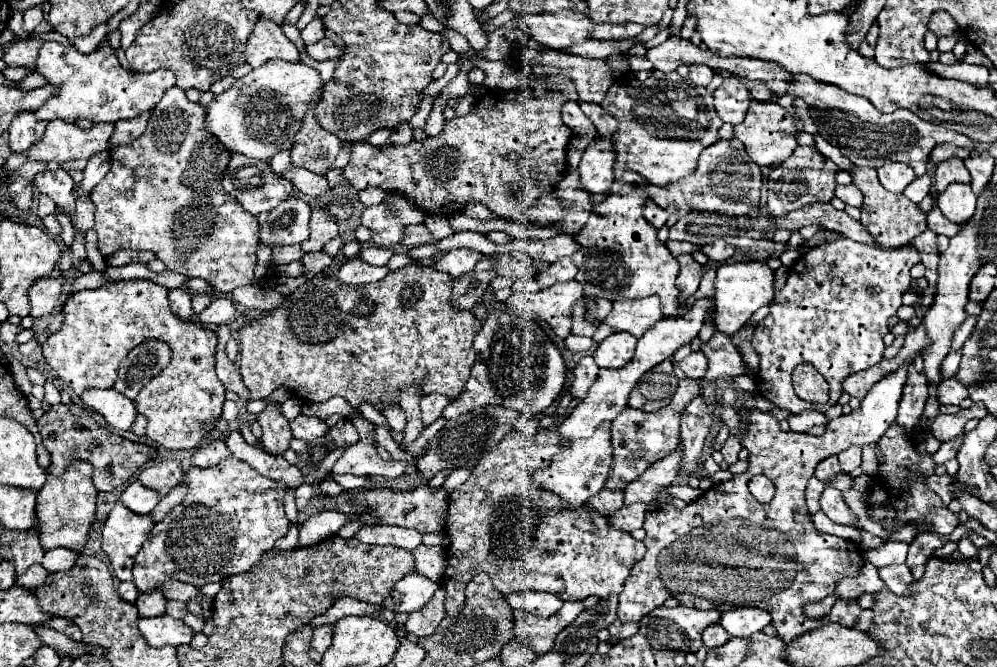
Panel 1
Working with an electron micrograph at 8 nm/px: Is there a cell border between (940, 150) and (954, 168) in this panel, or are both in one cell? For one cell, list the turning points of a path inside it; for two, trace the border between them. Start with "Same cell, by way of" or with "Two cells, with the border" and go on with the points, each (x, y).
Two cells, with the border (934, 167), (937, 164), (940, 164), (942, 161), (948, 160), (949, 158), (959, 157), (964, 159)

